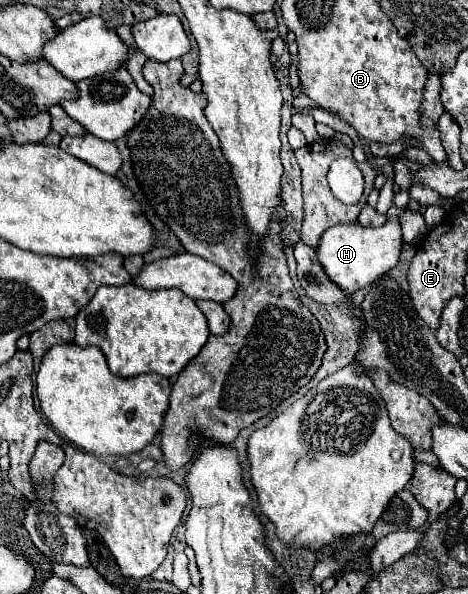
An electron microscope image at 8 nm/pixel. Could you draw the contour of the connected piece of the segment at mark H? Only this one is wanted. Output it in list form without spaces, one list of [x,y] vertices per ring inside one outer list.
[[[393,218],[387,220],[387,224],[381,228],[363,228],[359,224],[333,226],[323,232],[315,252],[327,278],[331,278],[331,282],[335,282],[339,290],[353,296],[357,290],[369,286],[397,264],[401,254],[401,242],[401,226],[399,220]]]

